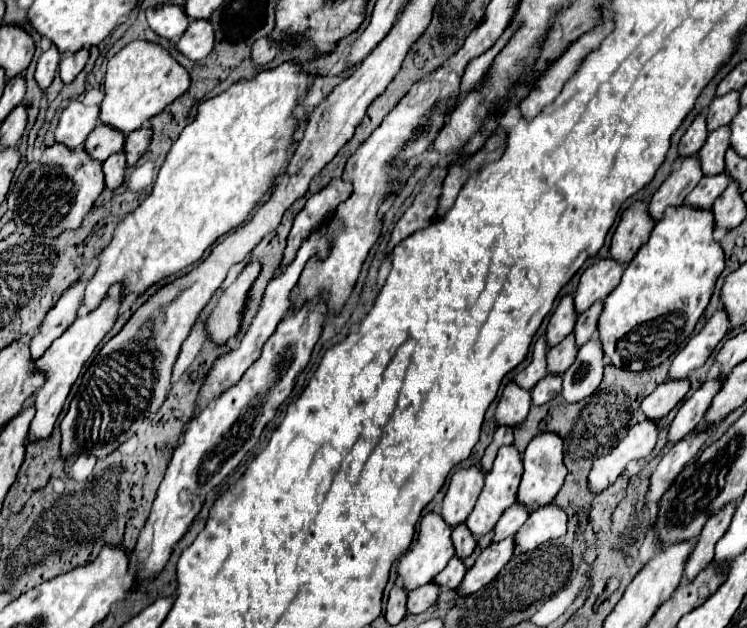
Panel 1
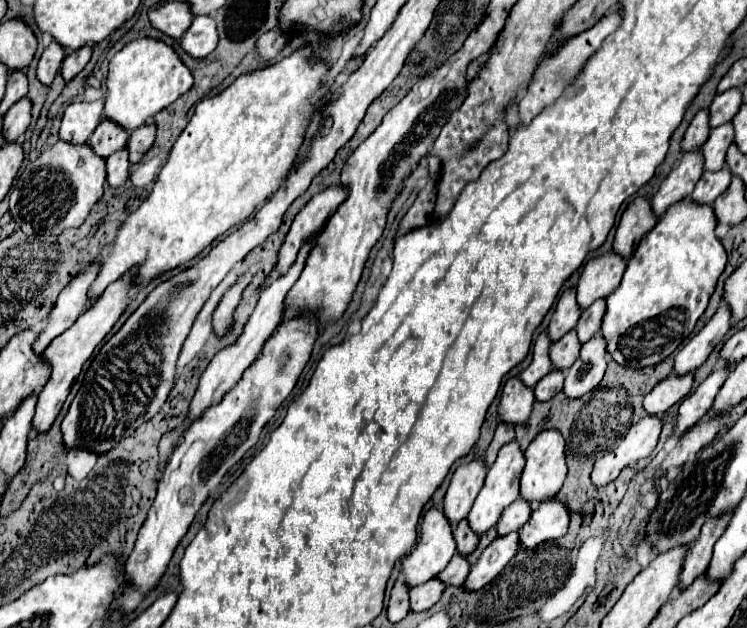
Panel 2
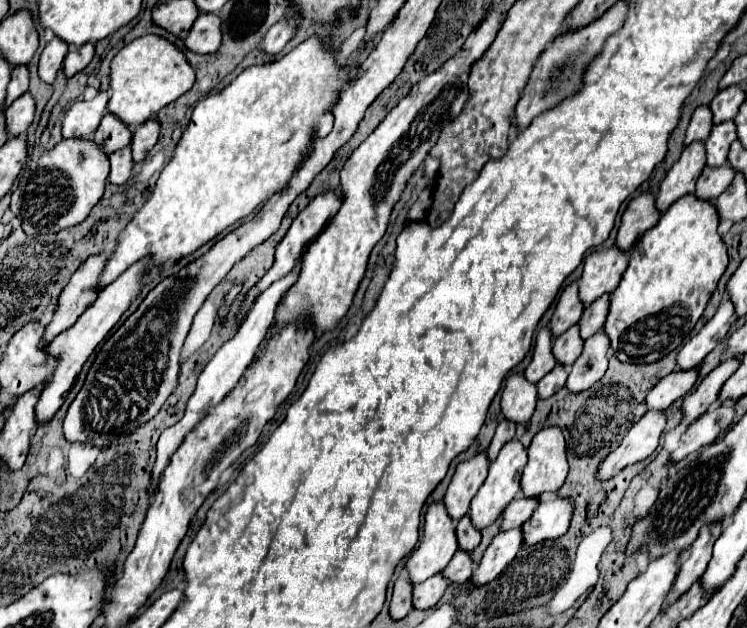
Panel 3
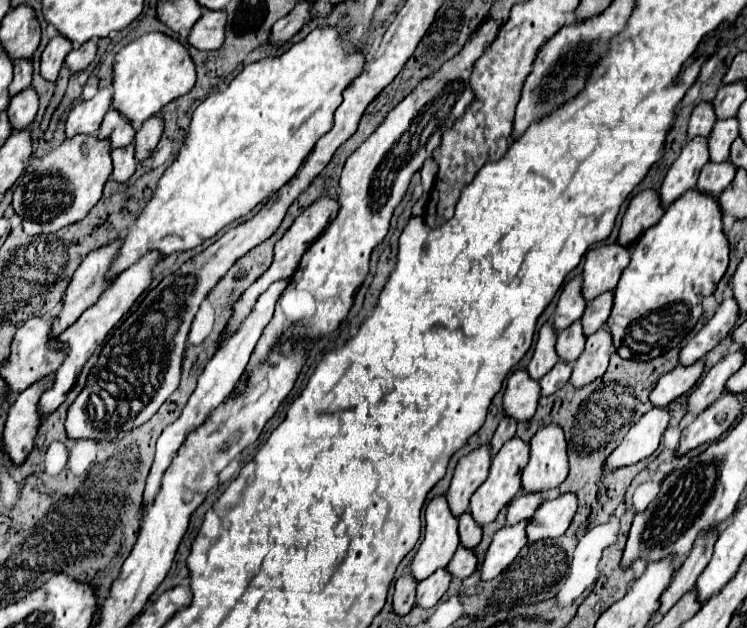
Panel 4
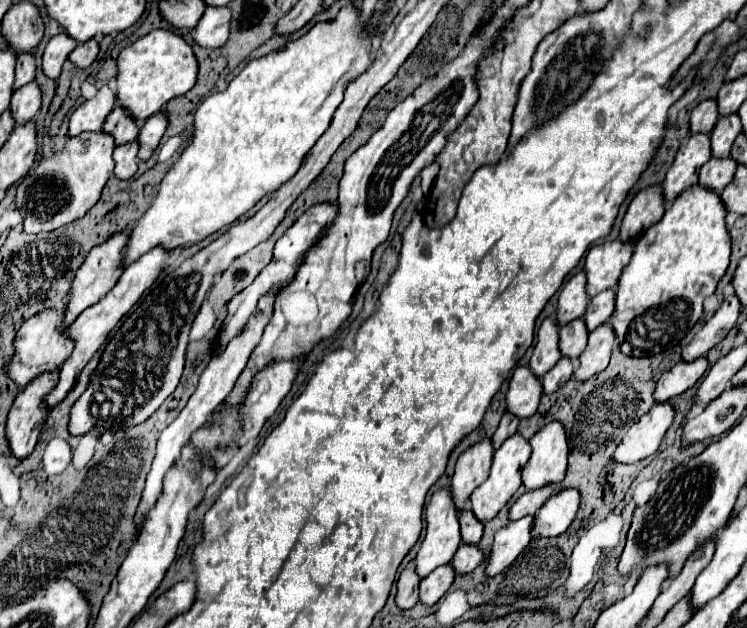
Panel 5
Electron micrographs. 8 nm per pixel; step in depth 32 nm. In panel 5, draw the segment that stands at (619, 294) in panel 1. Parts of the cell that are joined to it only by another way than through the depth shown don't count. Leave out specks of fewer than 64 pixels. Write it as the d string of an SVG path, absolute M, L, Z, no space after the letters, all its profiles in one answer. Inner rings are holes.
M692 186L676 202L666 206L666 214L660 222L652 224L636 242L630 264L624 268L618 292L616 292L616 308L610 316L610 326L618 338L618 346L622 354L644 358L644 354L660 354L668 348L676 346L698 322L702 316L702 302L706 296L714 294L716 284L726 274L730 262L730 236L724 224L726 208L720 196L712 190L704 190Z

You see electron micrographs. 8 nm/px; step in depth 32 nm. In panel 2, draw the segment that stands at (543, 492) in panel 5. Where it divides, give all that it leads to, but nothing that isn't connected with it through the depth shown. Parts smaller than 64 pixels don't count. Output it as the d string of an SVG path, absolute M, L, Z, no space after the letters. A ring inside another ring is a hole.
M516 500L512 502L500 516L496 528L498 528L498 536L506 536L508 532L514 532L514 530L520 530L522 524L530 518L532 514L532 506L524 500Z

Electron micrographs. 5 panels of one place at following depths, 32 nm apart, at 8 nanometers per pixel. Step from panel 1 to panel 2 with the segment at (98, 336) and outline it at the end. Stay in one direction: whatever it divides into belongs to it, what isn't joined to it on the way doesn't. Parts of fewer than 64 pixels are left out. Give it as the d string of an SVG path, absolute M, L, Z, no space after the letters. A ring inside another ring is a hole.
M126 274L120 280L116 280L114 284L110 284L108 290L100 296L100 300L90 310L86 310L86 314L78 316L78 320L64 334L54 338L52 344L44 350L42 362L46 362L52 372L50 372L50 378L48 378L46 386L38 394L36 414L34 414L34 422L32 422L32 428L34 428L36 434L48 432L50 426L54 424L54 420L56 420L56 416L58 416L58 412L60 412L60 408L62 408L62 404L64 404L64 400L66 400L66 396L70 392L70 386L78 378L84 362L92 356L94 348L104 340L104 336L112 330L112 326L118 322L120 314L124 312L130 290L132 290L132 282L130 282L130 278Z

